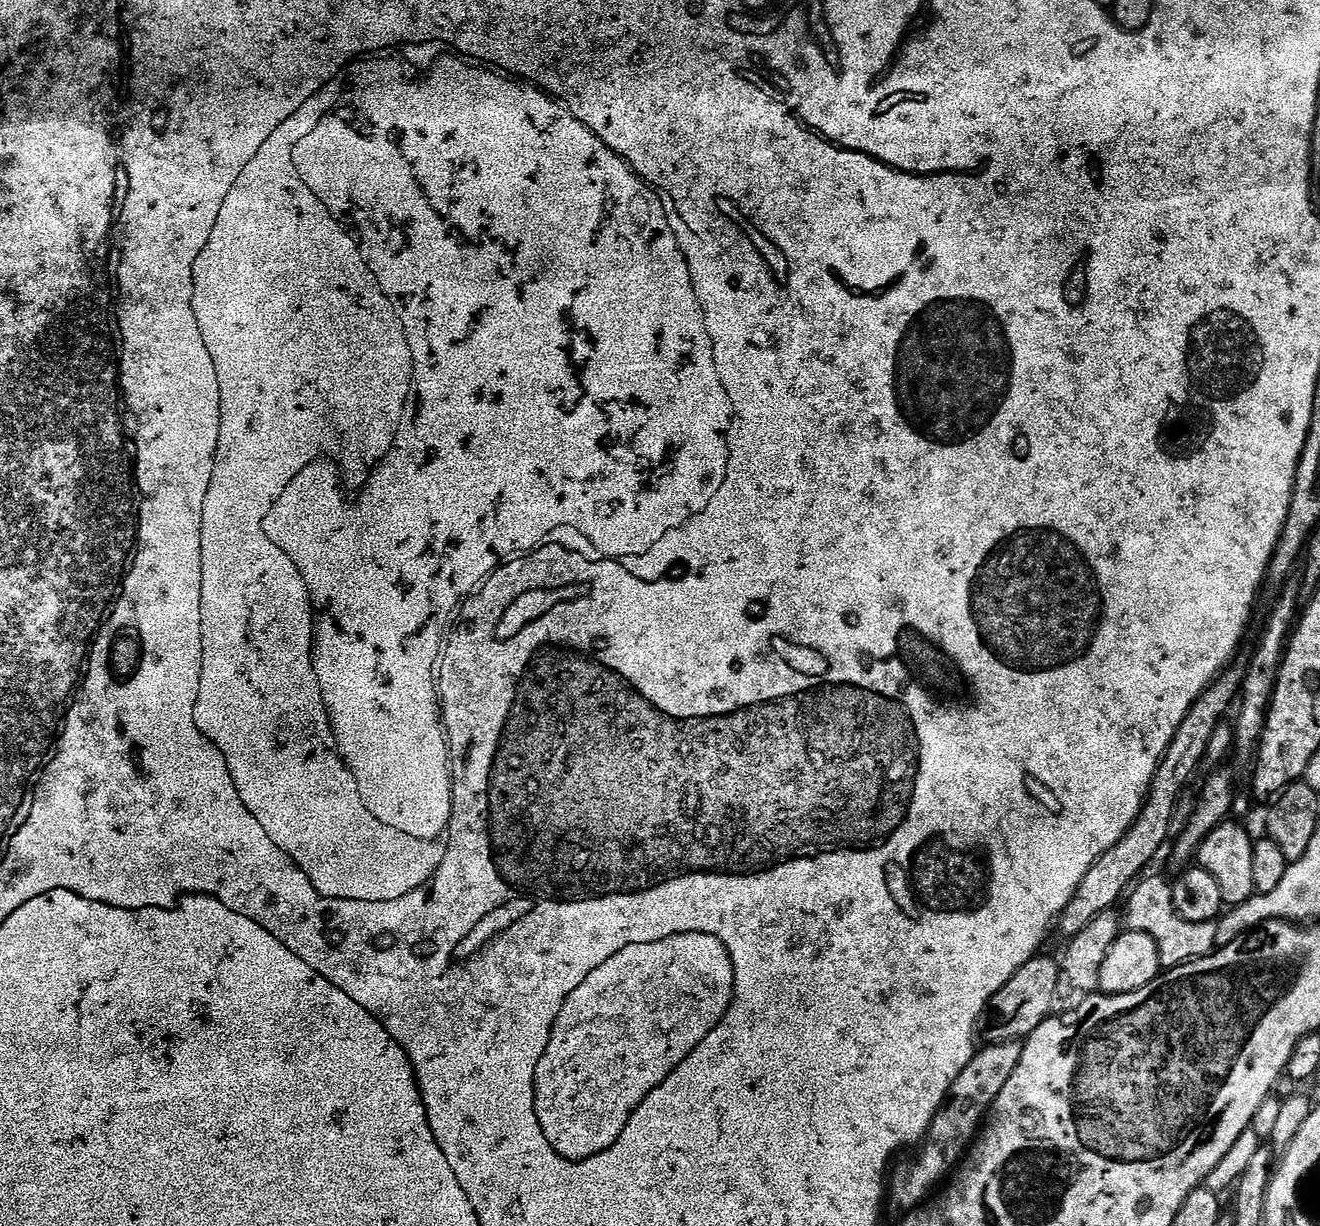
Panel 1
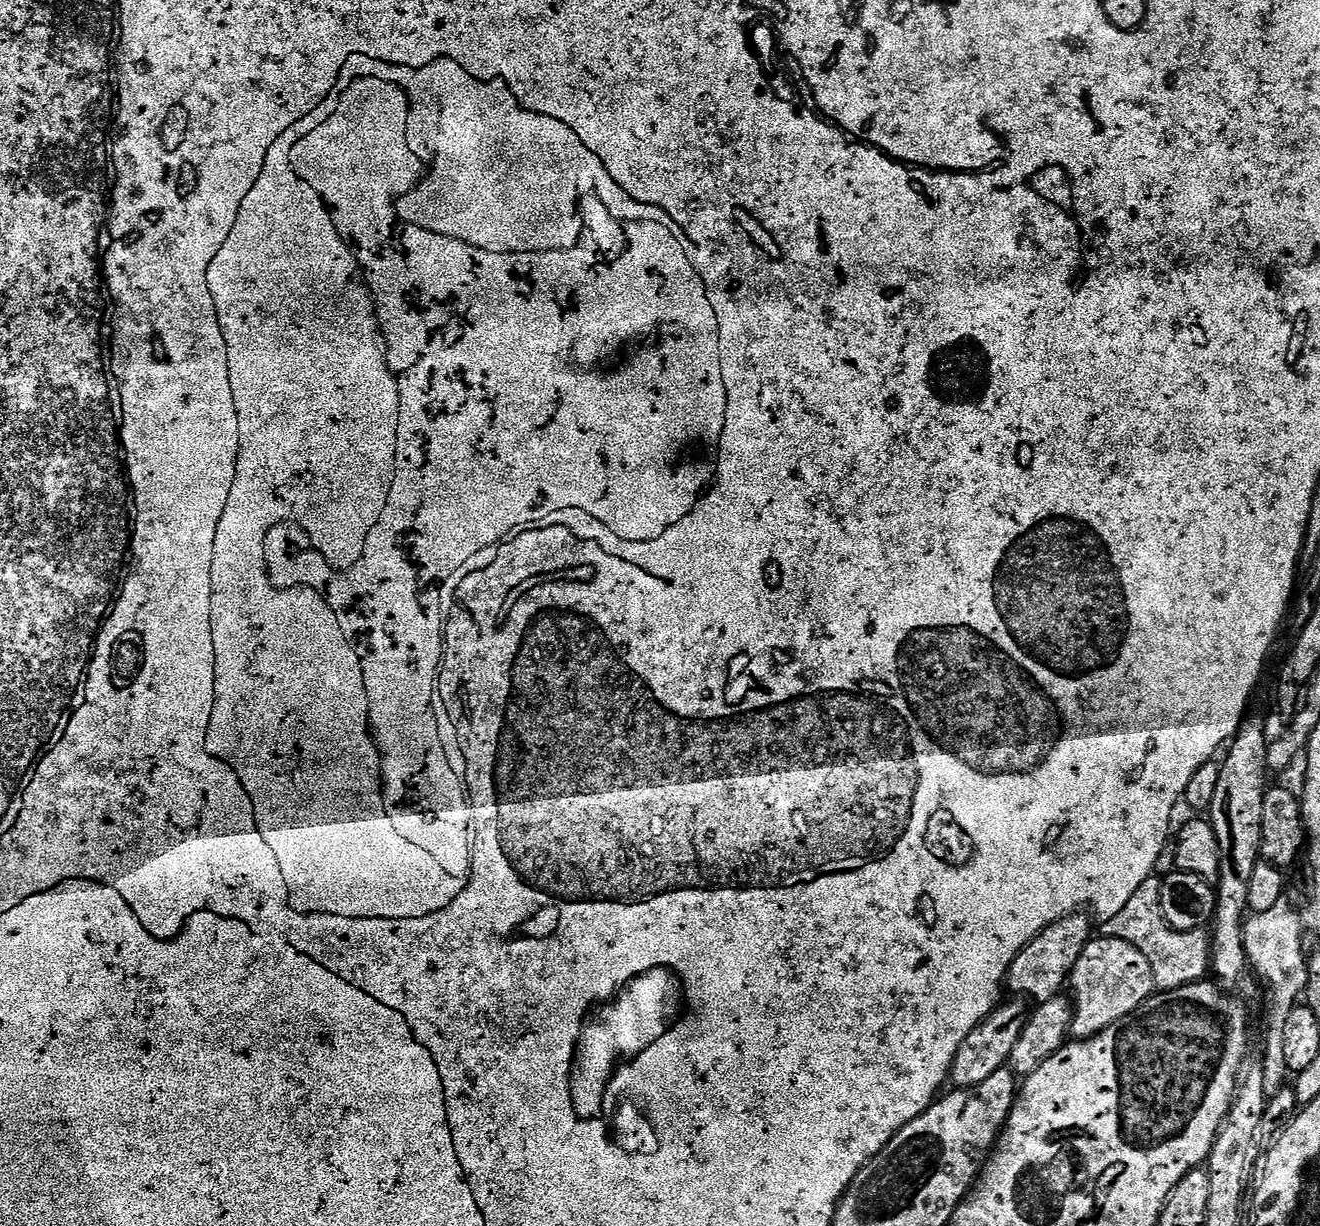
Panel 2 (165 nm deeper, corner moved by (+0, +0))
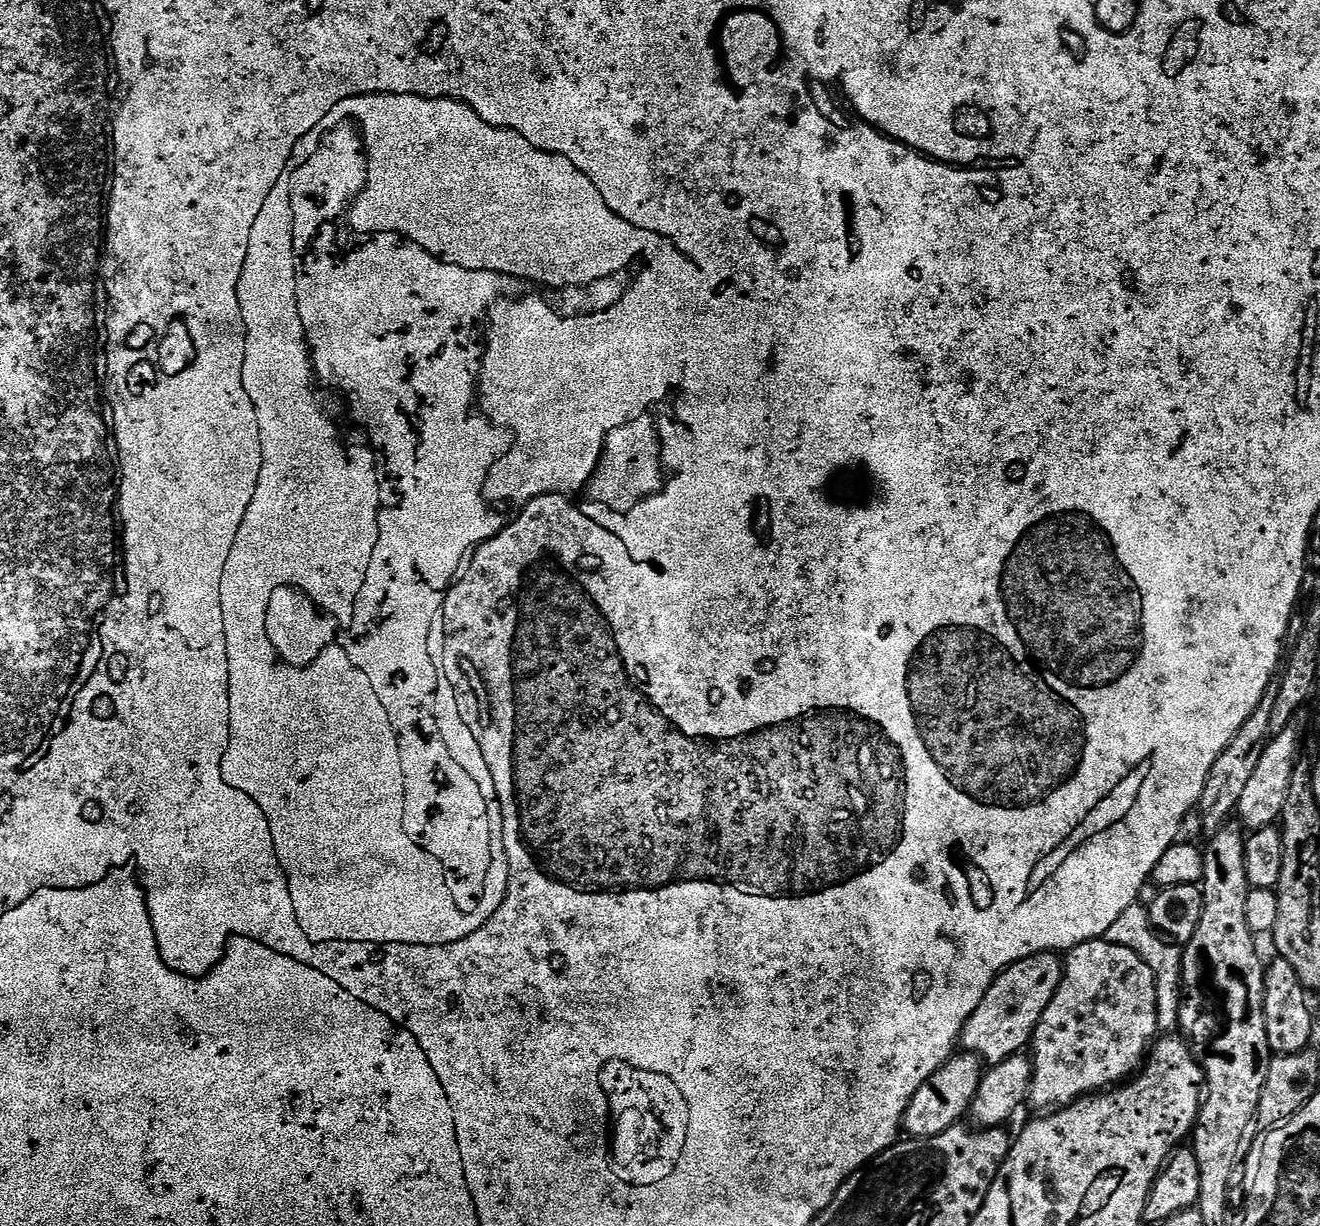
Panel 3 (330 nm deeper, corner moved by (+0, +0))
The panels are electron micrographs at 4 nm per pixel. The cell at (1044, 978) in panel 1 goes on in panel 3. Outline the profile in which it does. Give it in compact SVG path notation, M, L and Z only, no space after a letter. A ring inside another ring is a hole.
M965 1052L955 1053L926 1082L922 1082L904 1112L903 1131L913 1140L929 1140L959 1123L969 1113L972 1099L977 1094L981 1077L978 1066L978 1056Z

